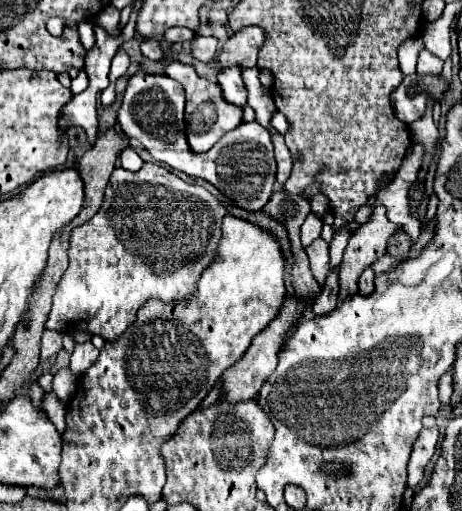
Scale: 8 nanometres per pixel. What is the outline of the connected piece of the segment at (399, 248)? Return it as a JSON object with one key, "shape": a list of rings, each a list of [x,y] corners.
{"shape":[[[400,230],[398,234],[394,234],[390,238],[390,242],[388,242],[388,254],[394,256],[394,258],[398,258],[398,260],[404,260],[408,256],[410,248],[412,248],[410,246],[410,238],[408,238],[408,234],[404,230]]]}

